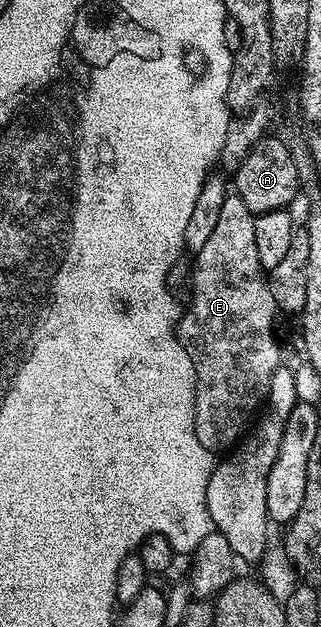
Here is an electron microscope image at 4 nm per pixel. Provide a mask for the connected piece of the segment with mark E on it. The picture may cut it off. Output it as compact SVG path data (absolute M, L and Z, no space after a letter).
M236 194L226 195L223 210L219 210L215 231L211 233L211 238L207 238L207 242L203 242L203 250L195 253L194 260L197 261L192 261L191 264L193 301L190 302L186 312L184 309L177 325L181 345L185 347L195 366L197 379L193 414L195 434L210 454L218 454L217 452L221 451L224 453L242 439L243 433L251 424L248 416L260 404L262 407L266 403L271 378L282 363L281 348L273 337L273 312L275 313L273 295L269 289L266 273L259 262L259 254L255 250L254 219L254 213L247 210L243 198L239 198Z

